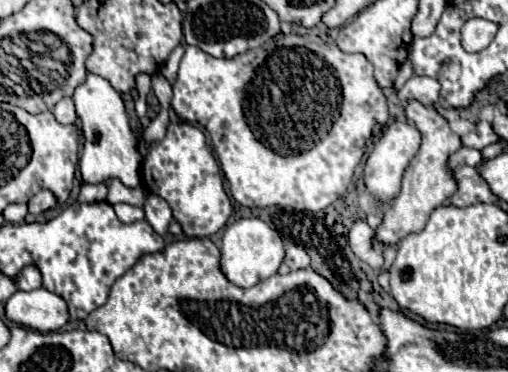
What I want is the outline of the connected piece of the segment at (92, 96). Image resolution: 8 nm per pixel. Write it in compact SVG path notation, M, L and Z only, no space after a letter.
M88 73L86 81L80 87L76 87L72 101L84 137L78 164L82 181L96 185L108 179L120 179L126 187L136 187L140 183L142 155L138 151L138 137L130 127L120 93L106 79Z

